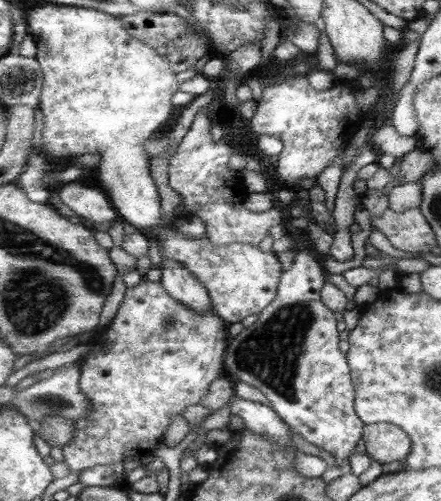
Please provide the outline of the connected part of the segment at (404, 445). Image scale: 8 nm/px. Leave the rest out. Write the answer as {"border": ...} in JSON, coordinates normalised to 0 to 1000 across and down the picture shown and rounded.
{"border":[[[853,844],[828,850],[823,880],[846,920],[912,920],[932,896],[932,878],[905,848]]]}

